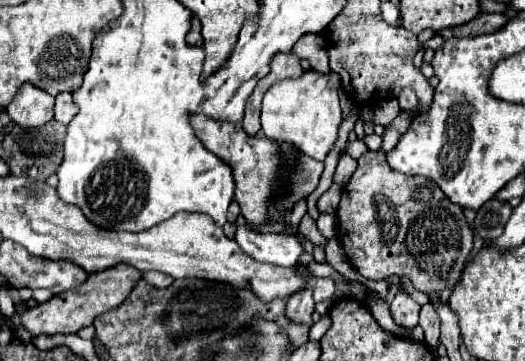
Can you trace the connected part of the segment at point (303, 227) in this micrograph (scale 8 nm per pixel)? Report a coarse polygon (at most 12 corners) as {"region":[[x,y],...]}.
{"region":[[308,213],[298,225],[308,241],[316,247],[325,248],[328,241],[320,235],[316,221]]}

